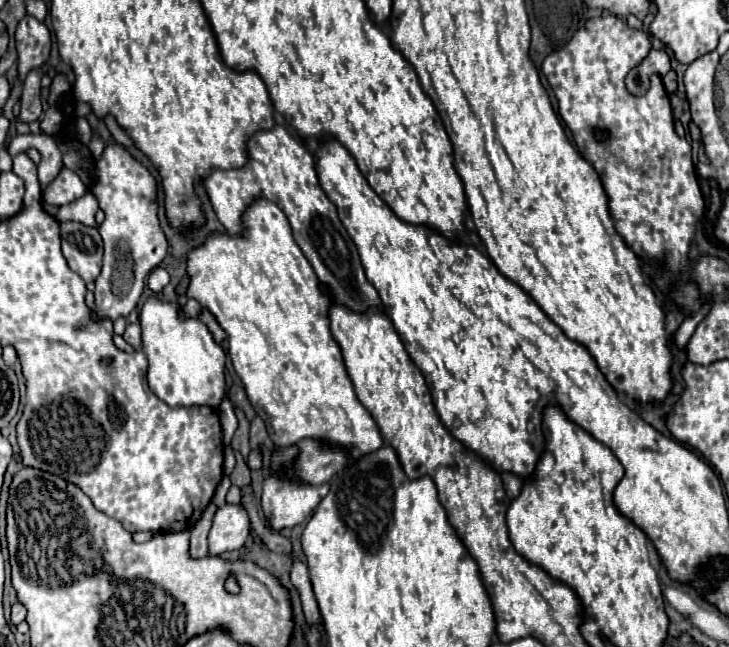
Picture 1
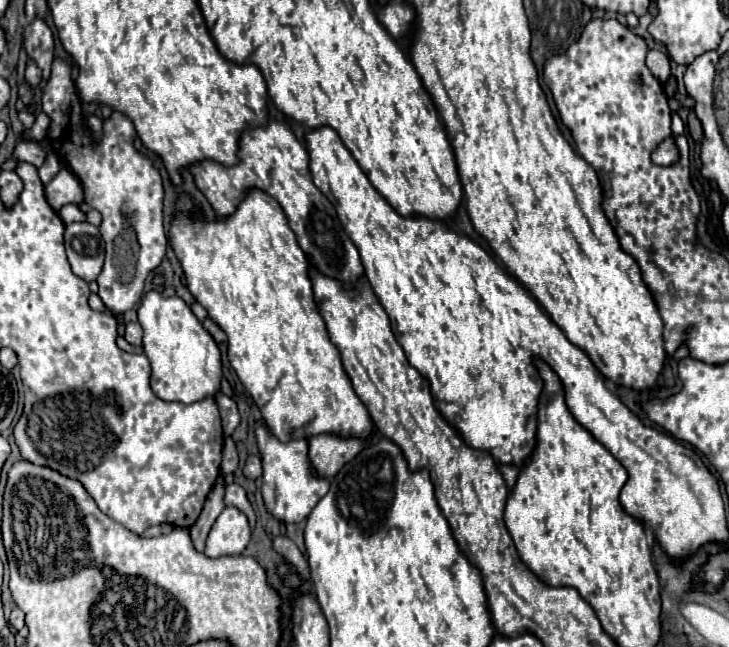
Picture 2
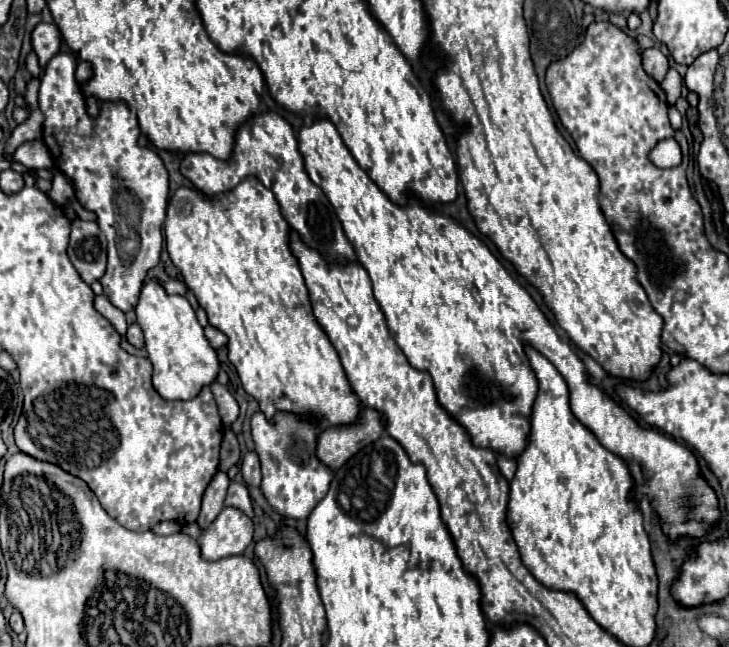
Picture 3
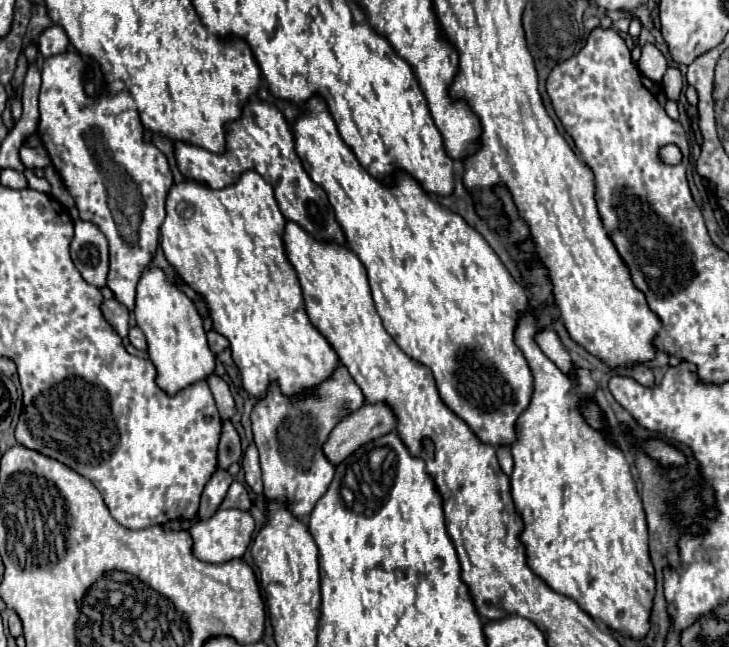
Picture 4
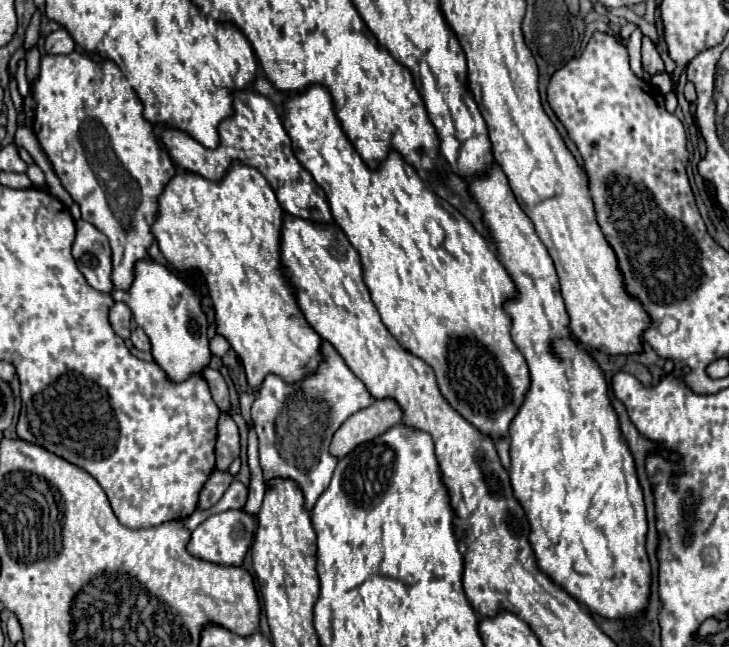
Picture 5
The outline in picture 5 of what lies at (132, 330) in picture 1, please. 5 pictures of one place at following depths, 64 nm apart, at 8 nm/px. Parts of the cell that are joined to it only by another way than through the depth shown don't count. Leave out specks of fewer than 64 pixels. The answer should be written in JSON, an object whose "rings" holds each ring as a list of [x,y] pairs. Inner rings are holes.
{"rings":[[[136,328],[136,330],[132,332],[130,340],[132,340],[132,344],[134,344],[138,350],[142,350],[142,352],[148,352],[148,350],[150,350],[150,340],[148,340],[148,336],[144,334],[142,328]]]}

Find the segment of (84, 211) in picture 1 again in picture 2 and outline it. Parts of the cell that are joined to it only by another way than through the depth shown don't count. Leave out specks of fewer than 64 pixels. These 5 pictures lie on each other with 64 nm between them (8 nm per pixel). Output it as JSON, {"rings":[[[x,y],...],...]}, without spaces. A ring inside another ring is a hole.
{"rings":[[[66,204],[58,214],[60,214],[60,218],[64,220],[64,224],[72,224],[72,222],[82,222],[82,220],[86,220],[84,214],[82,214],[82,210],[80,210],[76,204]]]}

